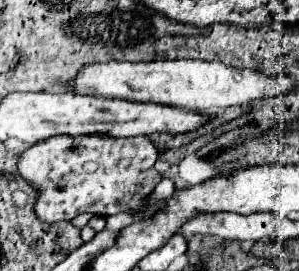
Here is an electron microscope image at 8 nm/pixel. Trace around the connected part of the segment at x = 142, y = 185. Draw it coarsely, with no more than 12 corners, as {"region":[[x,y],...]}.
{"region":[[56,136],[18,170],[52,224],[134,210],[162,176],[150,138]]}

